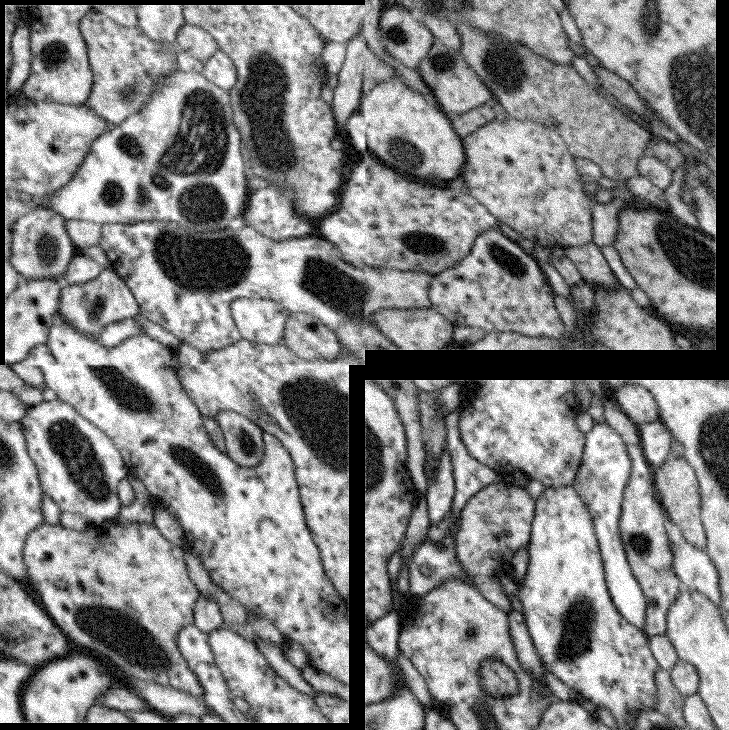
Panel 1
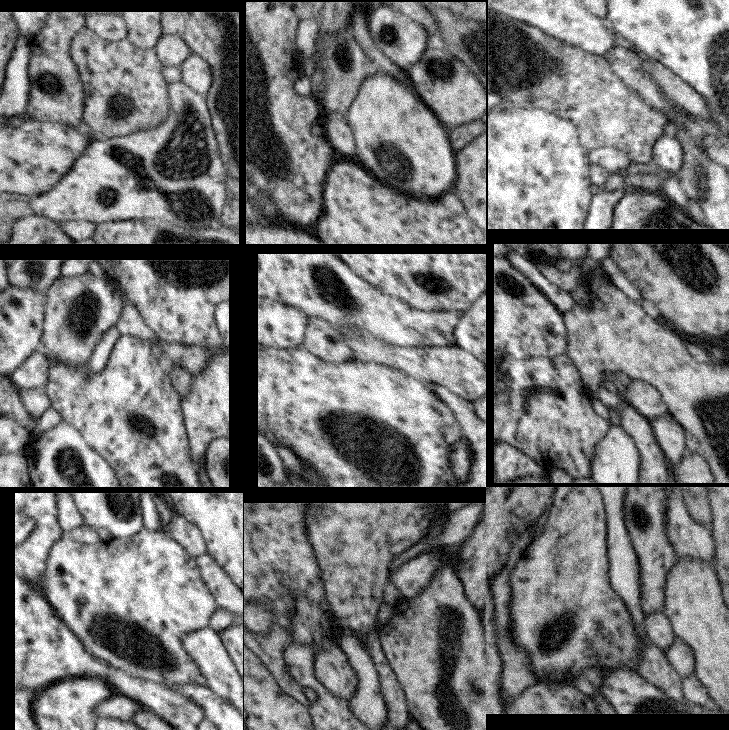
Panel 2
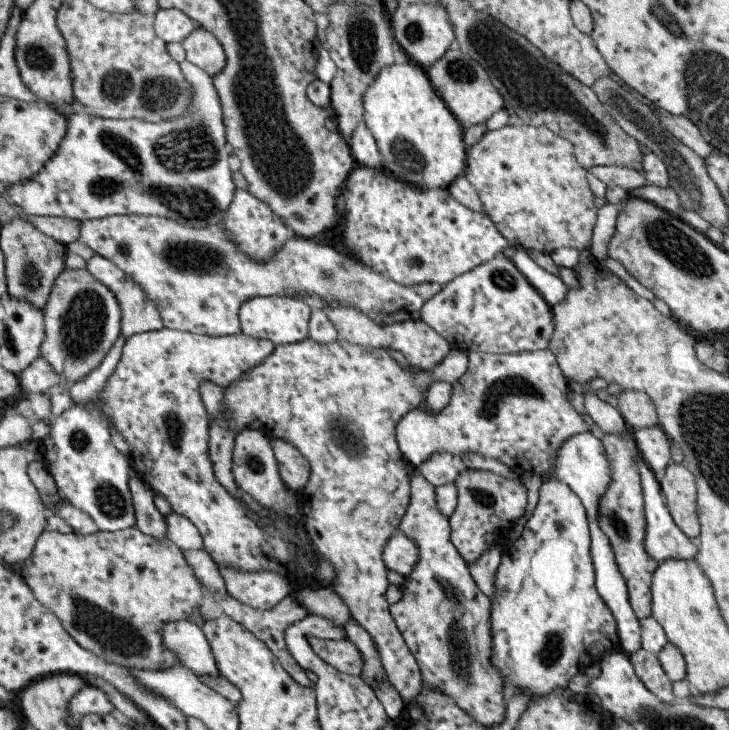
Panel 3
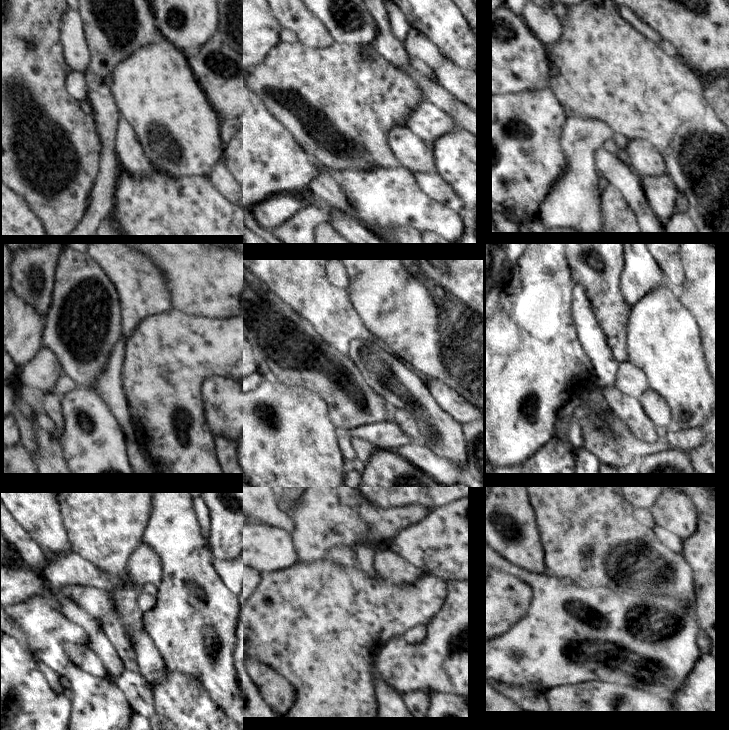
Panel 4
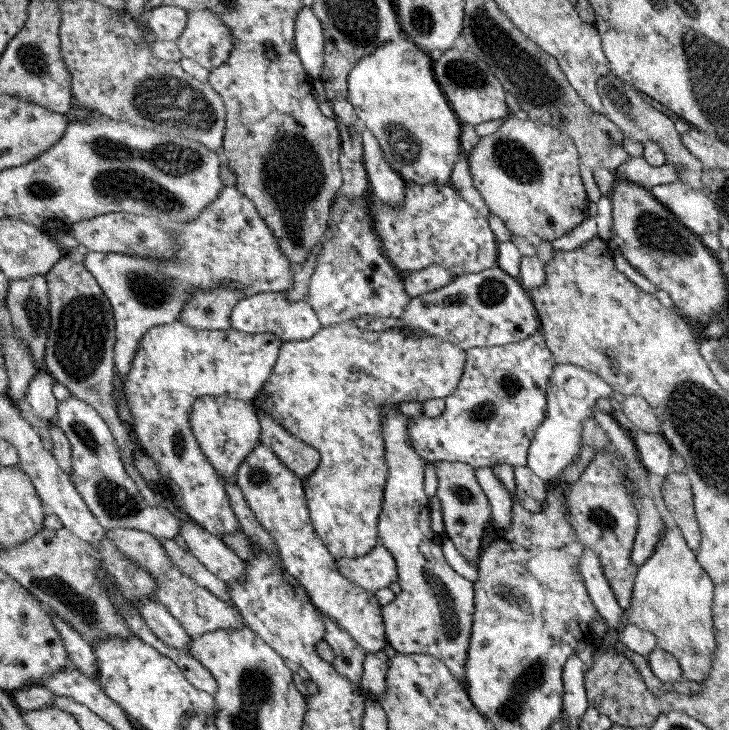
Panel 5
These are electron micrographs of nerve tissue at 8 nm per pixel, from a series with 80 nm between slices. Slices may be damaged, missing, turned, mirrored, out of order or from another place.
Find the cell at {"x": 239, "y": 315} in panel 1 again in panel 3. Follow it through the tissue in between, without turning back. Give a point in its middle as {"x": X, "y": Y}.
{"x": 283, "y": 320}

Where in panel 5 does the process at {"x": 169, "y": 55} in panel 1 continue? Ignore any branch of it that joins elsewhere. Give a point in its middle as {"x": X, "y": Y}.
{"x": 111, "y": 56}

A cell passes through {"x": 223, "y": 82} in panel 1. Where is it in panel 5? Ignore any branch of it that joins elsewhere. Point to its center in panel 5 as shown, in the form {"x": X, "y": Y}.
{"x": 210, "y": 42}

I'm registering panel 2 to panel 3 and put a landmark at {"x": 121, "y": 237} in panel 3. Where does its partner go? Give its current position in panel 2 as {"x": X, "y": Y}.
{"x": 125, "y": 238}

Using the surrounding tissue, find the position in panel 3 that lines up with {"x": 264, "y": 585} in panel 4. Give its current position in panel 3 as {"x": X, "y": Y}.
{"x": 282, "y": 355}

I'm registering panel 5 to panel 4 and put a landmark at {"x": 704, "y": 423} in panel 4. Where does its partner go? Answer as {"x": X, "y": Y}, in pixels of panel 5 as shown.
{"x": 719, "y": 681}

